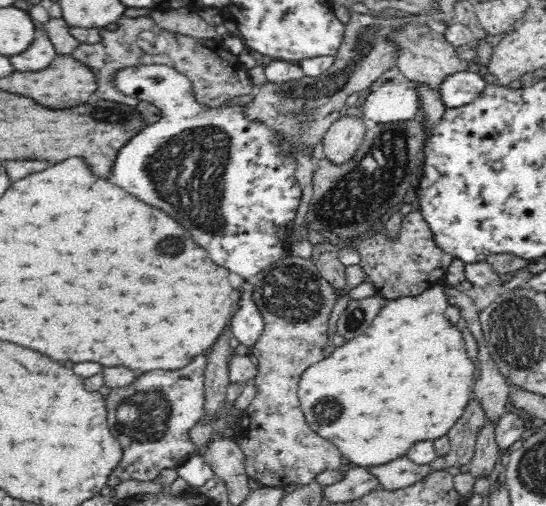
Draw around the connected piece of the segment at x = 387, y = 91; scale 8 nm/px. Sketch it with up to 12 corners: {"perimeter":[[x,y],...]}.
{"perimeter":[[415,81],[375,82],[361,105],[370,124],[419,119]]}

